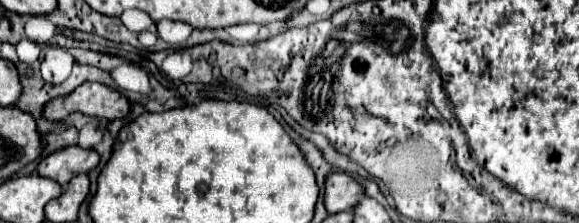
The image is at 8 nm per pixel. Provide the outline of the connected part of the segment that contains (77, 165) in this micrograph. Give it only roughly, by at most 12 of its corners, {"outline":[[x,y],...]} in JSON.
{"outline":[[71,145],[45,157],[39,175],[65,189],[75,175],[95,169],[95,149]]}

